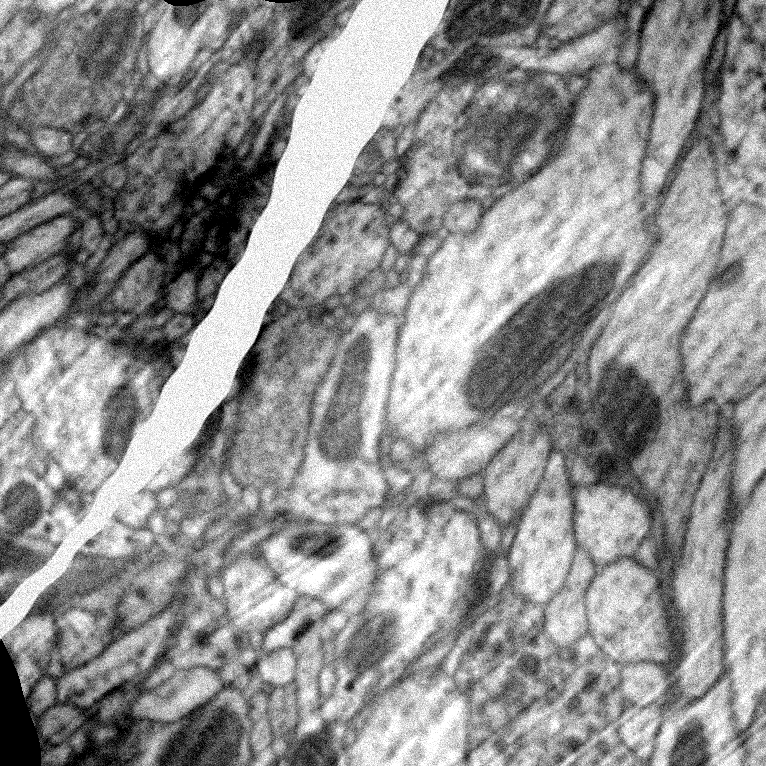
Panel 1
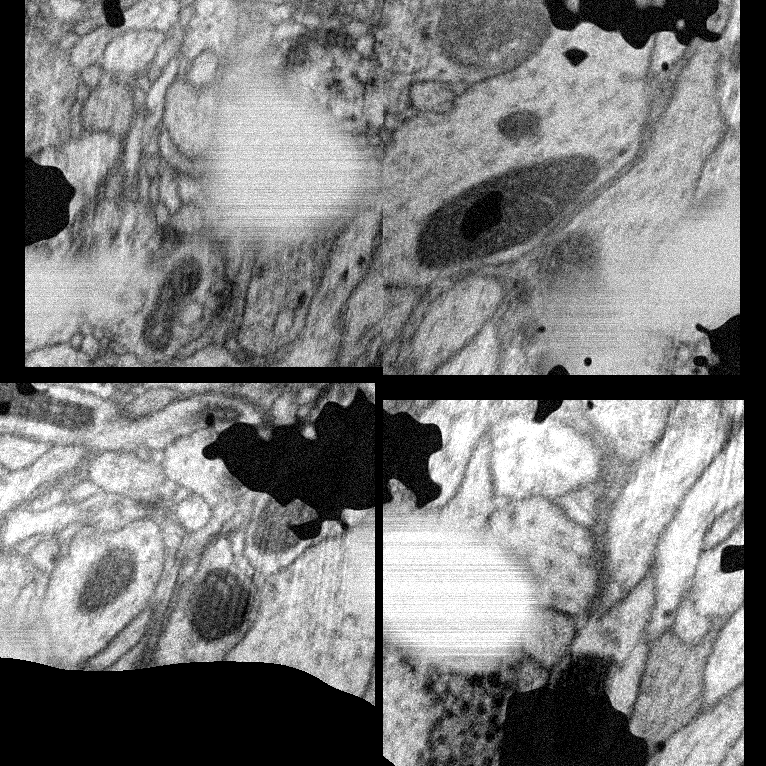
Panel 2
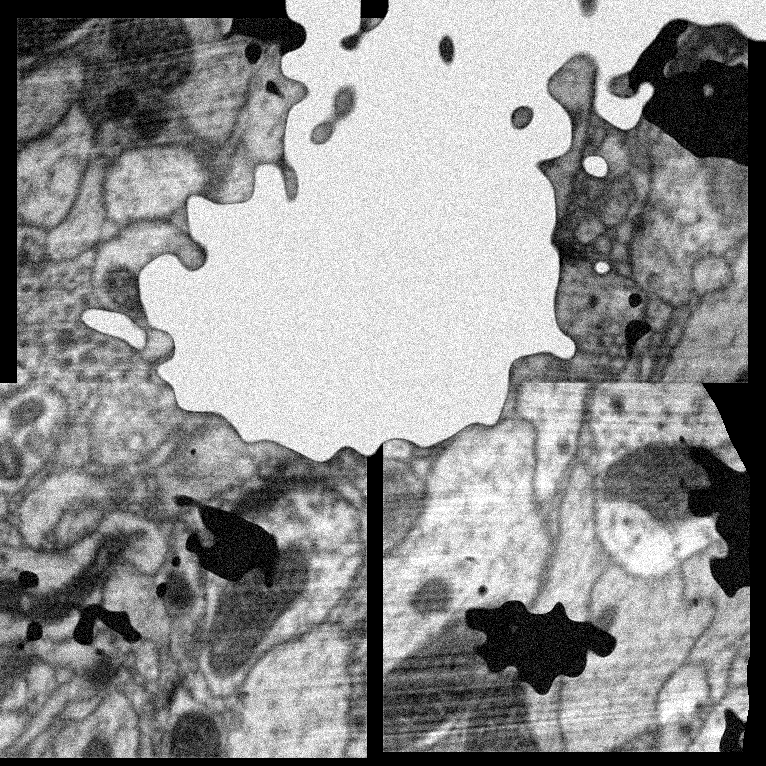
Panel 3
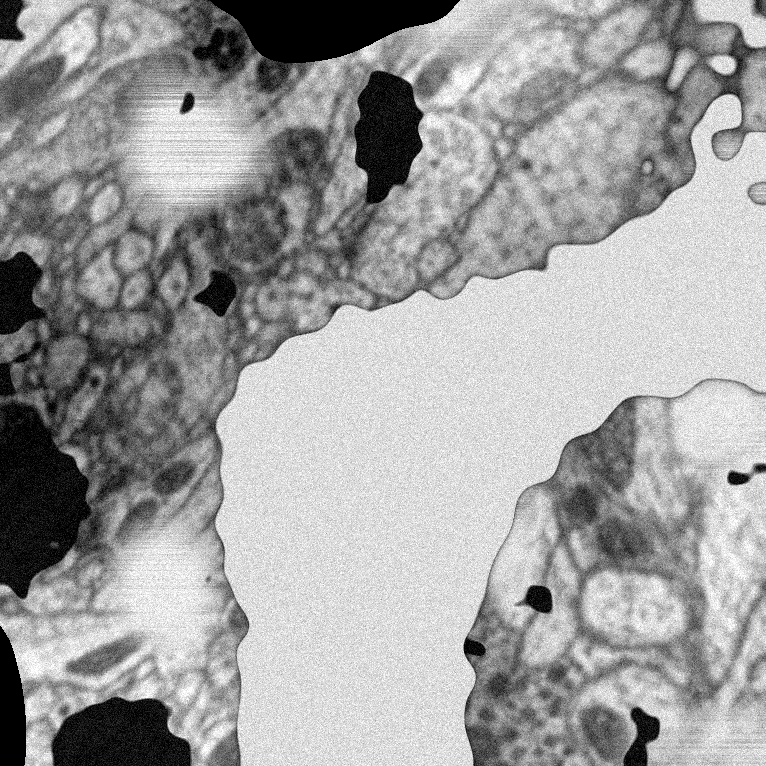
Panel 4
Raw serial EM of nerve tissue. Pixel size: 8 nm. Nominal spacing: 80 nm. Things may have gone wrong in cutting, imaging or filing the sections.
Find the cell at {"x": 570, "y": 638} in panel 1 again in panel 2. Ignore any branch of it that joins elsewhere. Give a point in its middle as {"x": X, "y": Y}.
{"x": 466, "y": 518}

